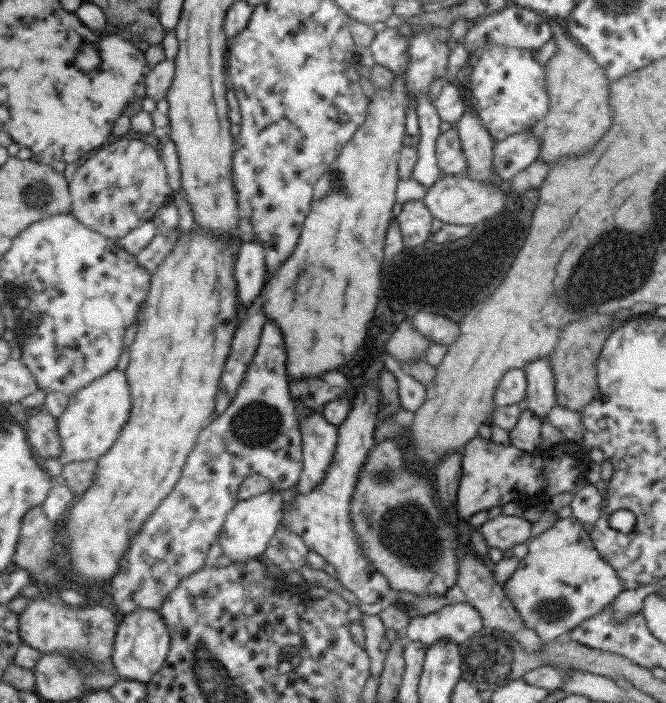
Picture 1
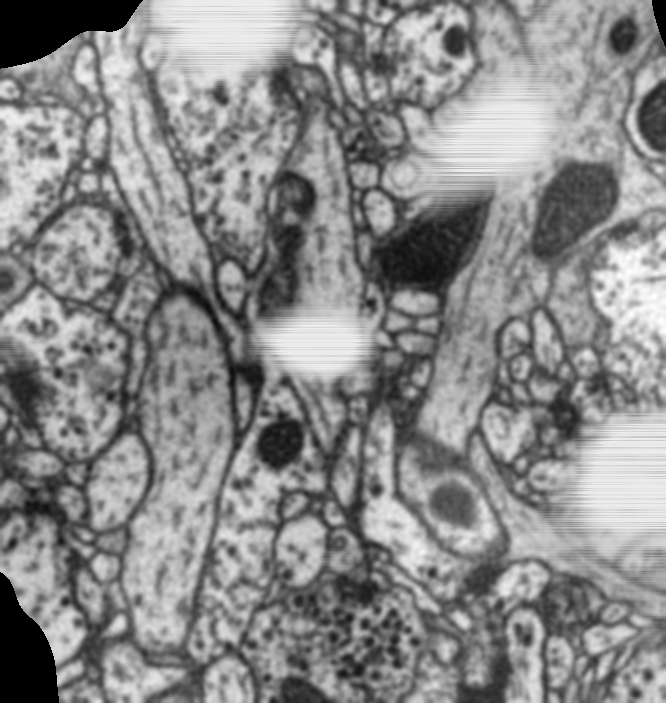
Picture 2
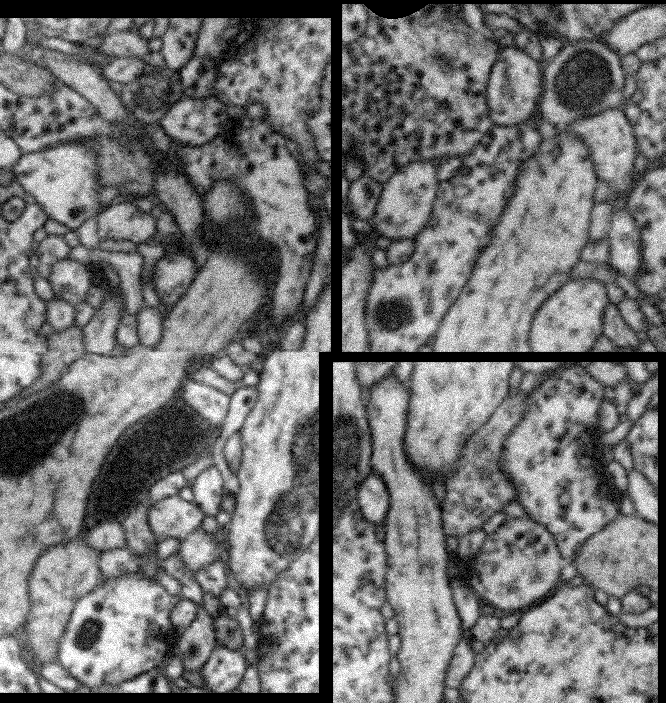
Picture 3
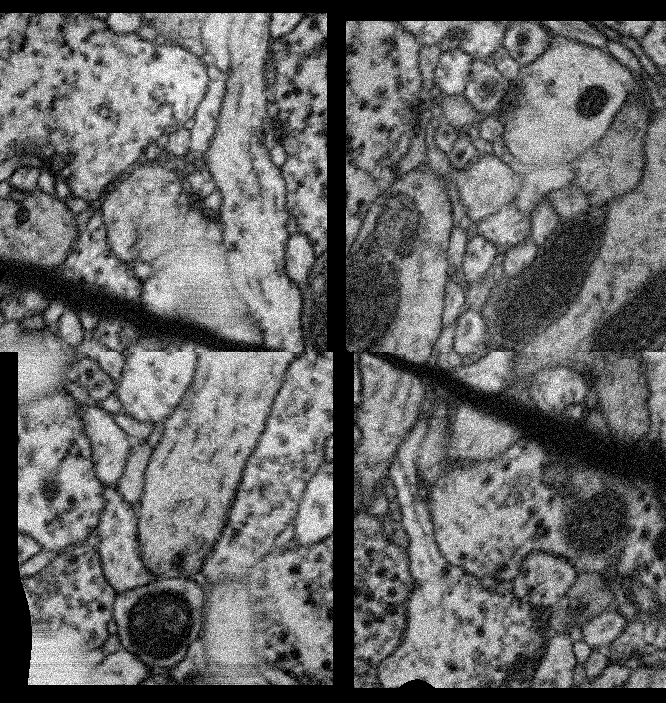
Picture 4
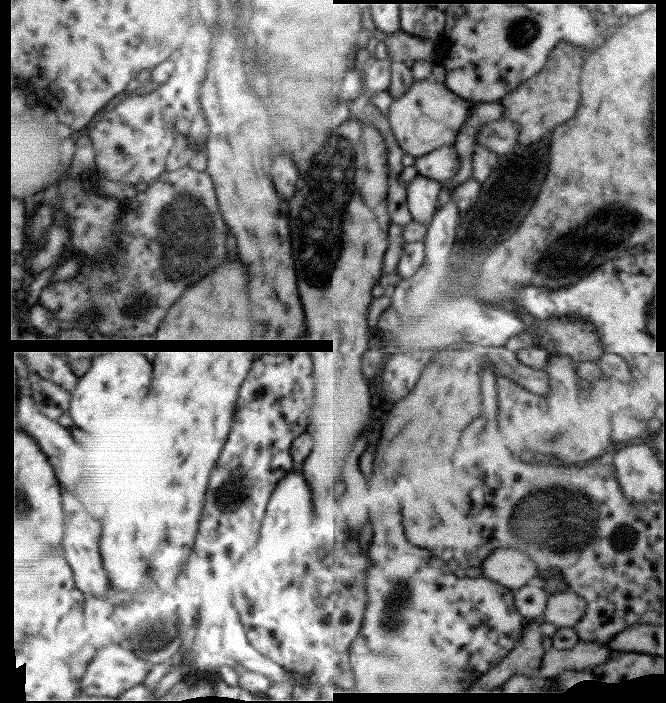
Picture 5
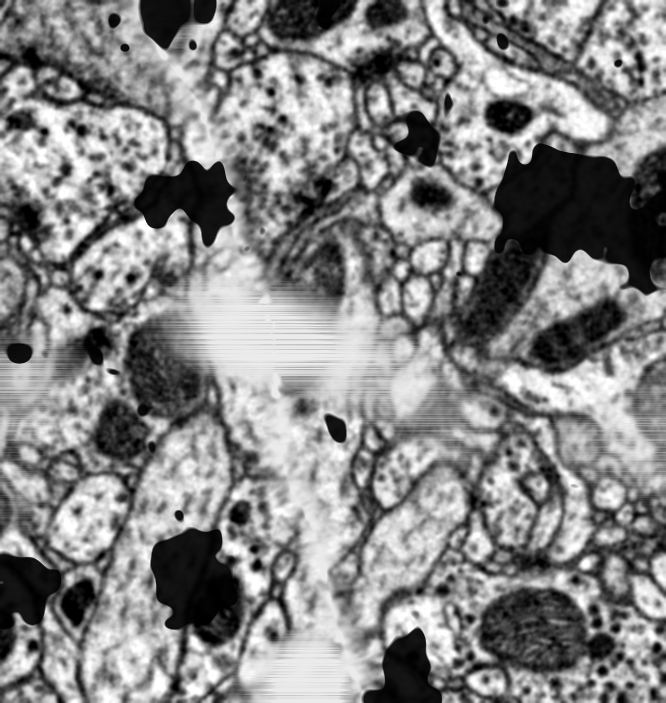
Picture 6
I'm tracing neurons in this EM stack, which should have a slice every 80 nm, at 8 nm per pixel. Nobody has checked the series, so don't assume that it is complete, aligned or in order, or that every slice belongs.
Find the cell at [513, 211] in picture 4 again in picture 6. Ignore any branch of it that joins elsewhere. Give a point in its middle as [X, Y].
[431, 256]

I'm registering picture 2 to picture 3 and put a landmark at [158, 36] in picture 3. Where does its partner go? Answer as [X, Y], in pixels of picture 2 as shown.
[580, 660]

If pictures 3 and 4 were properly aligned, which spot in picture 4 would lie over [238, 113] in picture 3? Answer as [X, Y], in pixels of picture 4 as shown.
[496, 587]

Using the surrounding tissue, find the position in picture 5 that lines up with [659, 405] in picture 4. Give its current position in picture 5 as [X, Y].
[610, 337]

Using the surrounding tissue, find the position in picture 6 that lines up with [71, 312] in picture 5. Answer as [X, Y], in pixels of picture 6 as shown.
[53, 445]

